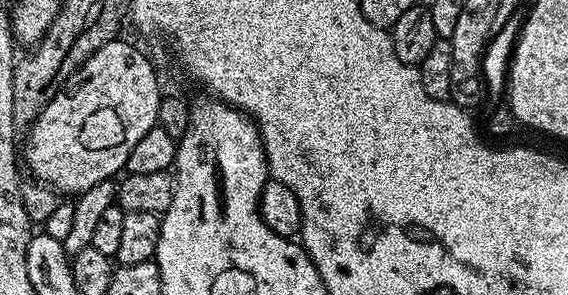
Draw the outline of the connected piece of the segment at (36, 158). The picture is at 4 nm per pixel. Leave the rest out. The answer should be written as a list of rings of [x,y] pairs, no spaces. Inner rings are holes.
[[[117,38],[106,42],[106,46],[102,46],[92,55],[90,59],[80,68],[76,69],[76,73],[64,83],[58,94],[54,94],[54,98],[42,110],[42,114],[38,114],[38,118],[32,123],[31,128],[27,129],[28,145],[23,145],[22,160],[28,163],[28,168],[33,172],[35,179],[41,184],[47,184],[49,188],[56,189],[61,194],[74,192],[73,194],[81,194],[90,190],[92,186],[96,186],[98,182],[103,180],[111,180],[116,176],[115,172],[119,168],[123,169],[130,158],[130,150],[134,150],[138,138],[142,138],[142,134],[146,134],[146,130],[157,127],[156,119],[158,118],[158,106],[160,105],[160,97],[162,89],[160,89],[160,80],[156,77],[156,72],[152,69],[152,64],[135,48],[132,44],[127,44],[124,38]]]

